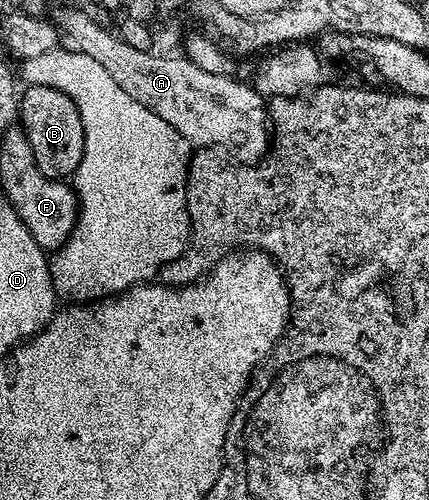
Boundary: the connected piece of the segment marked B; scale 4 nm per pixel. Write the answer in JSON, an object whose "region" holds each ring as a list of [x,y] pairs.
{"region":[[[30,84],[20,95],[17,116],[40,172],[49,179],[72,177],[81,161],[82,137],[81,115],[74,100],[54,87]]]}

